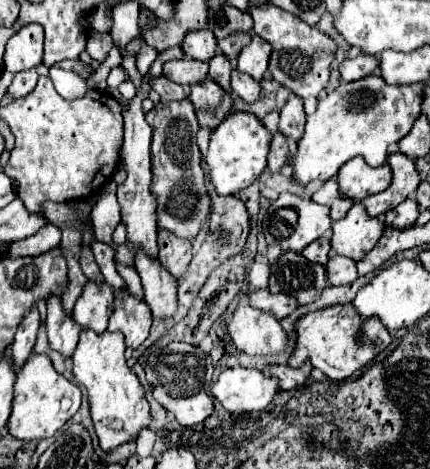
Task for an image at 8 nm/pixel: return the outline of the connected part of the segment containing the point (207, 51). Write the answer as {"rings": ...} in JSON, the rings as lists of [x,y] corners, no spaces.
{"rings":[[[210,30],[190,32],[182,42],[182,50],[188,58],[208,62],[216,56],[216,38],[212,36]]]}

